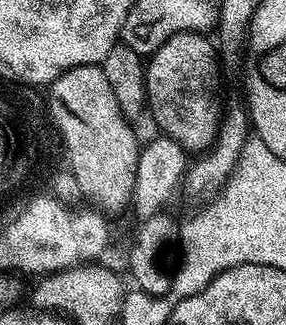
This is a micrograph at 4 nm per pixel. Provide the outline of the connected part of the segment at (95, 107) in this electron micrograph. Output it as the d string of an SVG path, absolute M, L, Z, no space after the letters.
M80 65L68 69L62 75L57 76L54 83L49 84L49 91L50 115L54 118L52 123L61 133L66 132L62 144L70 143L70 149L65 155L73 160L73 170L78 171L81 198L83 200L85 198L91 199L99 207L95 208L102 213L122 211L125 207L129 208L134 197L140 142L138 143L133 129L130 128L131 120L123 114L120 105L117 103L116 95L105 77L105 73L102 72L101 66Z

